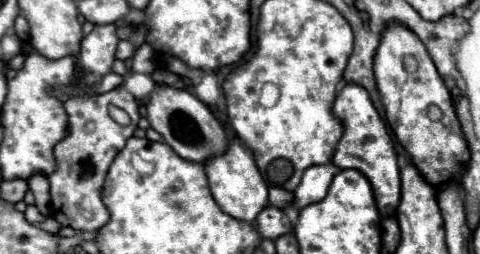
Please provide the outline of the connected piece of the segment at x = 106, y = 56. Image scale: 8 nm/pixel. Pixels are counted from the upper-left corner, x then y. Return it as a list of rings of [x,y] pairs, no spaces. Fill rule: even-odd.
[[[115,24],[95,26],[93,32],[83,38],[79,62],[87,72],[85,82],[89,86],[97,84],[111,70],[111,64],[115,60],[117,42],[119,38],[115,34]]]

